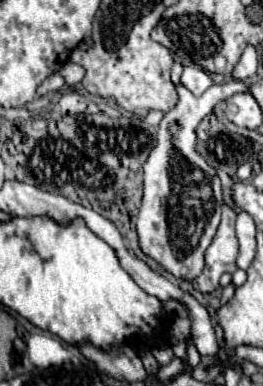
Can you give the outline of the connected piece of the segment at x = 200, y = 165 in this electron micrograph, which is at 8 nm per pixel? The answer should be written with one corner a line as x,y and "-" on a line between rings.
228,80
224,84
214,84
202,96
194,96
182,84
176,84
176,90
178,90
180,100
176,108
164,114
162,122
158,124
158,144
144,164
144,198
142,198
142,208
138,214
136,230
140,238
140,248
144,250
144,254
160,262
178,280
192,282
204,270
204,256
220,226
220,214
222,214
222,202
224,202
222,190
220,190
220,178
216,176
216,170
208,166
206,160
194,148
196,146
196,126
200,124
204,116
208,116
214,110
218,102
234,96
236,92
242,92
242,82

